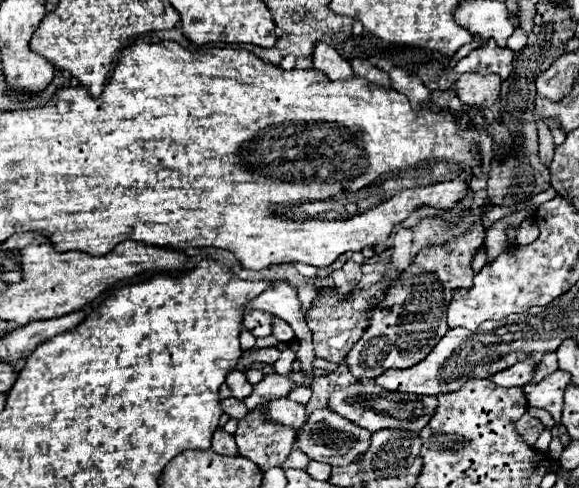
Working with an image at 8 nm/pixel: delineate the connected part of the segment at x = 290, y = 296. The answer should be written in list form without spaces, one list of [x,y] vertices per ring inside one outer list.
[[[274,280],[270,288],[266,288],[258,298],[254,298],[254,302],[246,304],[246,312],[250,310],[266,310],[282,318],[292,326],[298,342],[300,338],[312,340],[312,332],[306,326],[306,318],[302,316],[302,310],[300,310],[298,292],[286,280]]]

